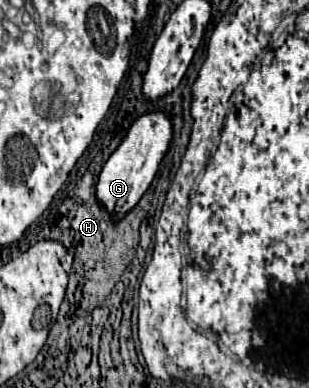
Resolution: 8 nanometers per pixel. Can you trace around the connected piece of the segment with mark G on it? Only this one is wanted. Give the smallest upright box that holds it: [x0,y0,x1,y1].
[96,111,172,219]

